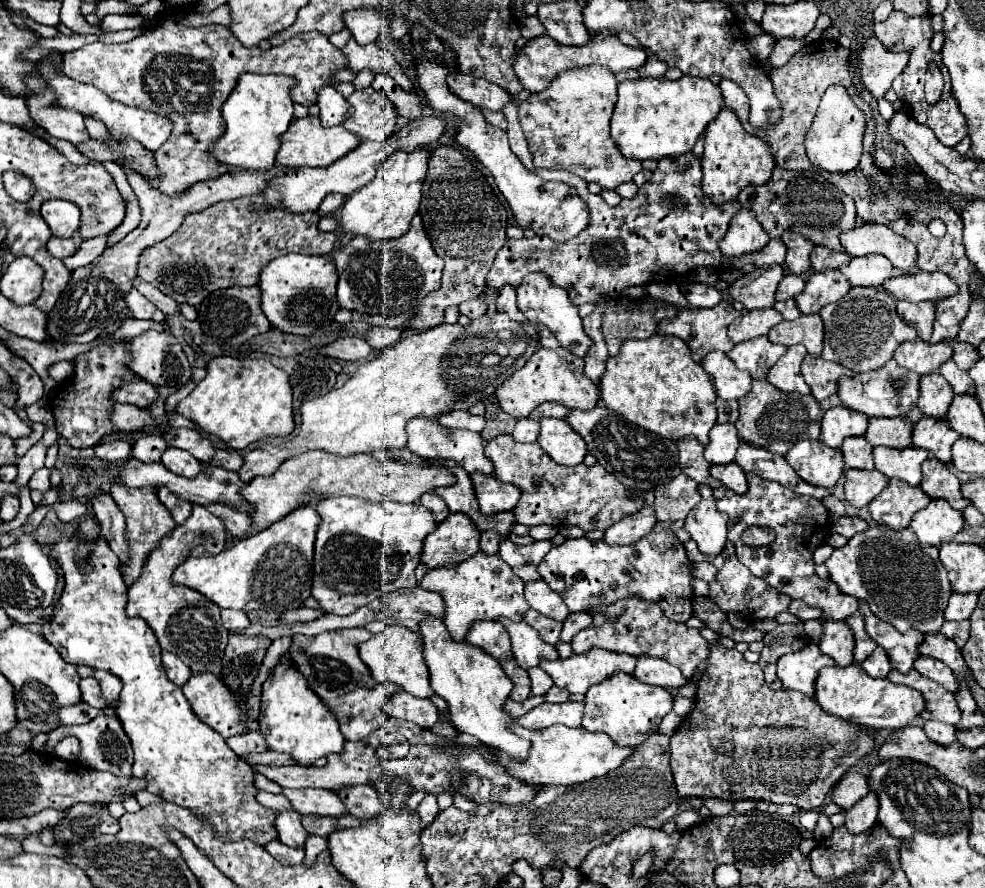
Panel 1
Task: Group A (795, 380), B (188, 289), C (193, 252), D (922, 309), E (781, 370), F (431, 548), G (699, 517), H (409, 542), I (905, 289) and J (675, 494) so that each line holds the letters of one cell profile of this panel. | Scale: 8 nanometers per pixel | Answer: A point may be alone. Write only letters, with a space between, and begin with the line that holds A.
A E
B C
D
F
G
H
I
J

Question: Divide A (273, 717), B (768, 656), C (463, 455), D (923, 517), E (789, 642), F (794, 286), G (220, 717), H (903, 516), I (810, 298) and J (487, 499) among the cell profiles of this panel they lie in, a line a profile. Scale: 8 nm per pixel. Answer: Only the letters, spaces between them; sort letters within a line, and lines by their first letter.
A
B E
C
D
F
G
H
I
J

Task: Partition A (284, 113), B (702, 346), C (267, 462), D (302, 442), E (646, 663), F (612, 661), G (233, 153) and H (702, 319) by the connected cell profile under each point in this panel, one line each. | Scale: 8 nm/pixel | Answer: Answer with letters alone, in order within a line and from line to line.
A G
B H
C D
E
F

